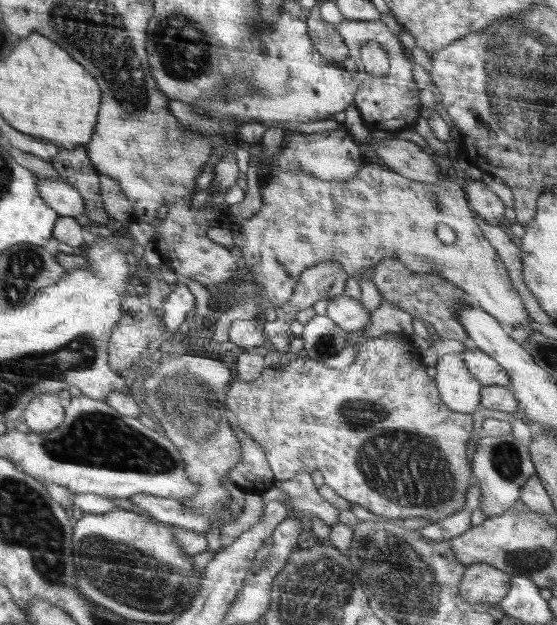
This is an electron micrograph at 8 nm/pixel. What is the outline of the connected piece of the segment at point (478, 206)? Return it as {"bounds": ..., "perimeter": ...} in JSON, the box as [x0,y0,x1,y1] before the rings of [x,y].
{"bounds":[464,180,506,225],"perimeter":[[[471,180],[464,194],[466,195],[468,206],[475,215],[483,218],[491,225],[500,225],[505,222],[504,209],[506,207],[495,192],[481,180]]]}

